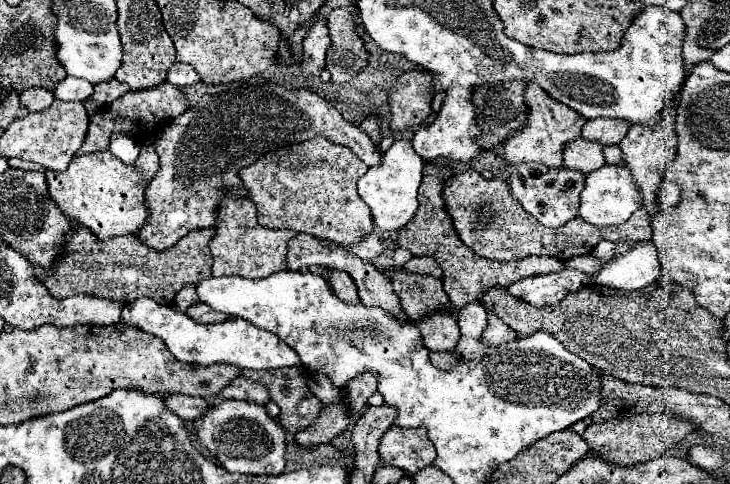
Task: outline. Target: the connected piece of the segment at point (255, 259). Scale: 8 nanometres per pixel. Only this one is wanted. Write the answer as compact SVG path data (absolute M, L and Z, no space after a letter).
M224 194L222 202L218 204L214 236L210 240L210 254L214 260L212 276L266 278L278 270L288 270L286 268L286 248L292 236L296 236L296 232L262 228L256 222L254 202L250 198Z

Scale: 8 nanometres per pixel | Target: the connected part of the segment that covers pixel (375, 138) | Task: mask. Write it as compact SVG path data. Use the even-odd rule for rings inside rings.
M368 116L366 120L360 122L360 126L362 126L362 130L372 138L372 142L378 146L378 142L380 142L380 122L378 122L378 118Z

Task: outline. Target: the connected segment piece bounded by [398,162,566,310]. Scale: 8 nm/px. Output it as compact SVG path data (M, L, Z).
M426 162L426 172L424 172L424 180L420 184L420 192L418 192L418 210L414 220L410 220L410 226L402 228L398 232L398 246L410 250L414 256L432 256L436 258L438 266L442 268L442 282L444 282L444 292L450 298L450 304L454 304L454 308L462 308L470 302L476 302L484 296L484 292L488 292L494 286L510 286L516 280L528 278L528 276L536 276L536 274L550 274L550 272L560 272L564 270L564 262L556 260L556 258L548 258L548 256L528 256L526 260L514 260L514 262L494 262L494 260L486 260L476 256L468 246L464 246L460 242L460 238L456 236L454 228L452 228L452 220L444 208L444 200L442 200L442 184L452 176L452 172L448 170L448 166L436 166Z

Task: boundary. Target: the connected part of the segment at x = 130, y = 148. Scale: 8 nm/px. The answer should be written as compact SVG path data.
M114 132L110 138L110 144L108 144L108 150L114 156L118 156L122 162L128 162L128 164L134 164L134 160L140 154L140 146L126 132Z

